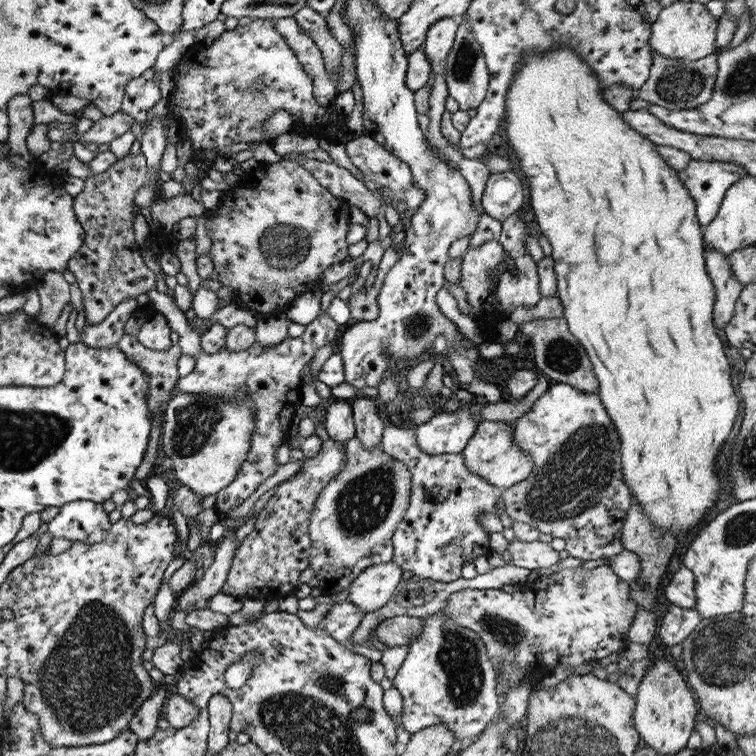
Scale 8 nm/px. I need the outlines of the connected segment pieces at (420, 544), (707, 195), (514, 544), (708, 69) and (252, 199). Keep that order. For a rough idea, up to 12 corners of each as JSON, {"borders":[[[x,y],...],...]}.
{"borders":[[[388,424],[380,447],[412,474],[392,562],[447,583],[489,558],[478,517],[504,489],[462,453],[430,456]],[[696,160],[678,170],[702,228],[746,169]],[[512,539],[511,564],[532,571],[554,566],[560,554],[546,542]],[[652,51],[637,98],[668,111],[712,98],[718,51],[700,61]],[[301,164],[247,172],[206,226],[219,281],[284,312],[348,257],[350,206]]]}

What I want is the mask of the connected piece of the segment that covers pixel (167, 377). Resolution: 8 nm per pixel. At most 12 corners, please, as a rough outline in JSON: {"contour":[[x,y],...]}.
{"contour":[[123,334],[117,347],[148,377],[152,421],[176,393],[180,345],[150,350]]}

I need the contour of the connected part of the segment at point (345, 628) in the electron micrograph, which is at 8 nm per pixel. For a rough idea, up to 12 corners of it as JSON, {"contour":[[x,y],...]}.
{"contour":[[348,600],[330,607],[324,630],[338,642],[353,636],[363,610]]}

